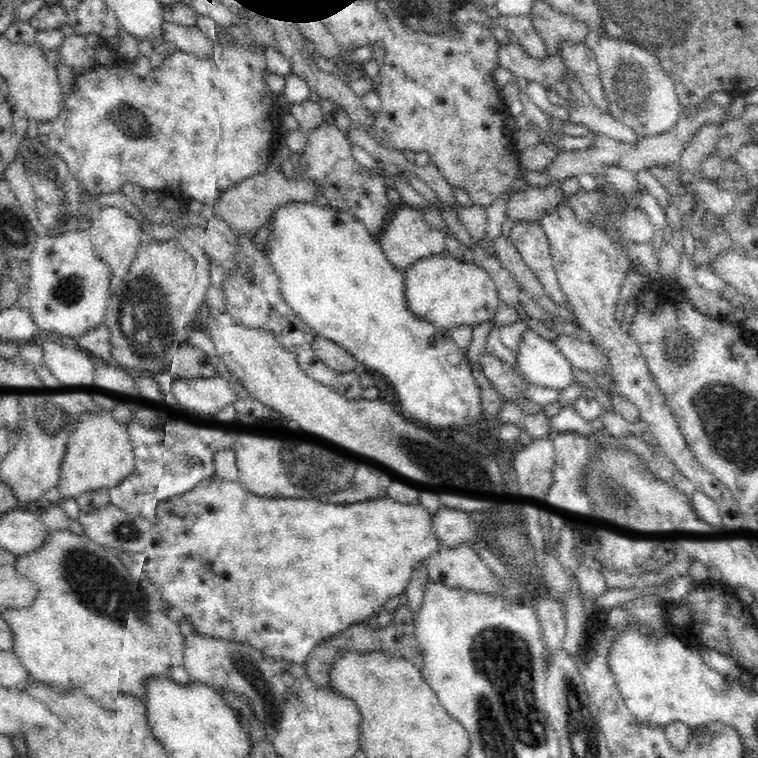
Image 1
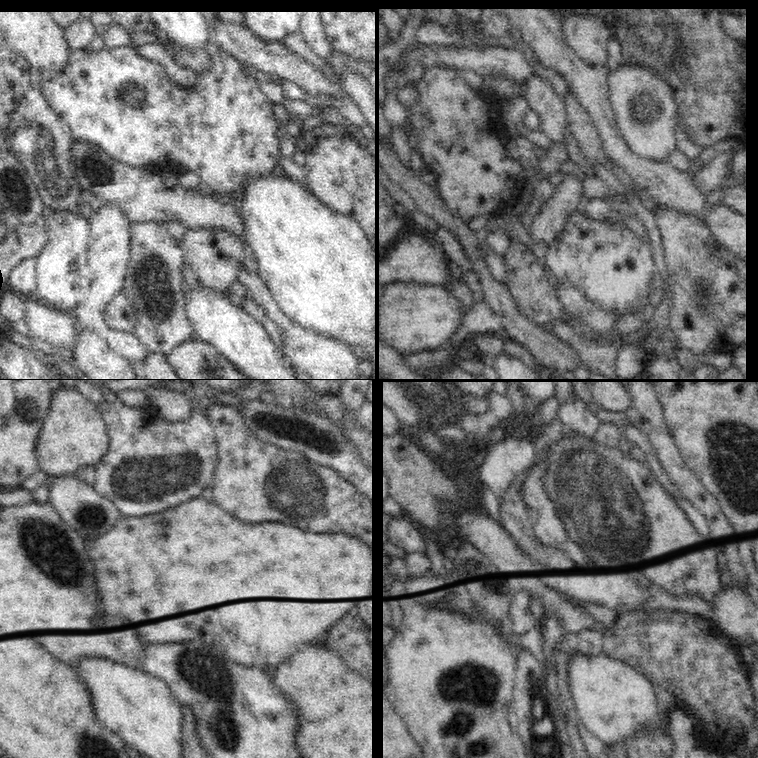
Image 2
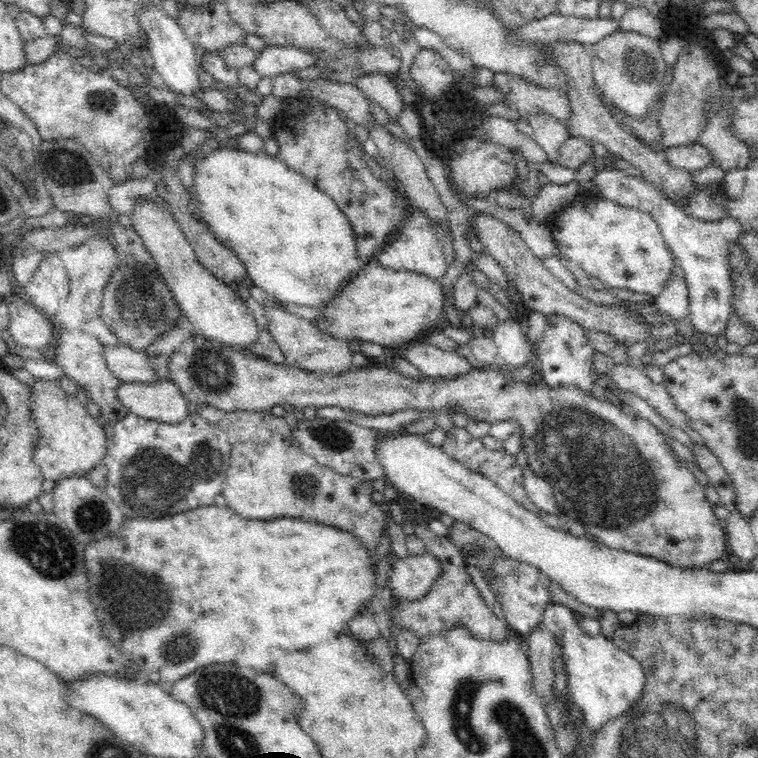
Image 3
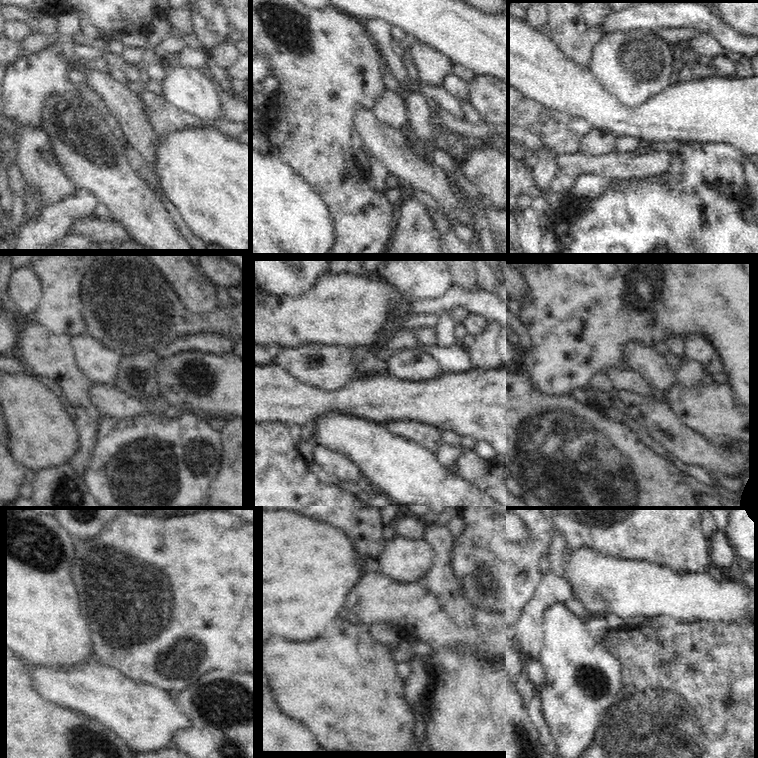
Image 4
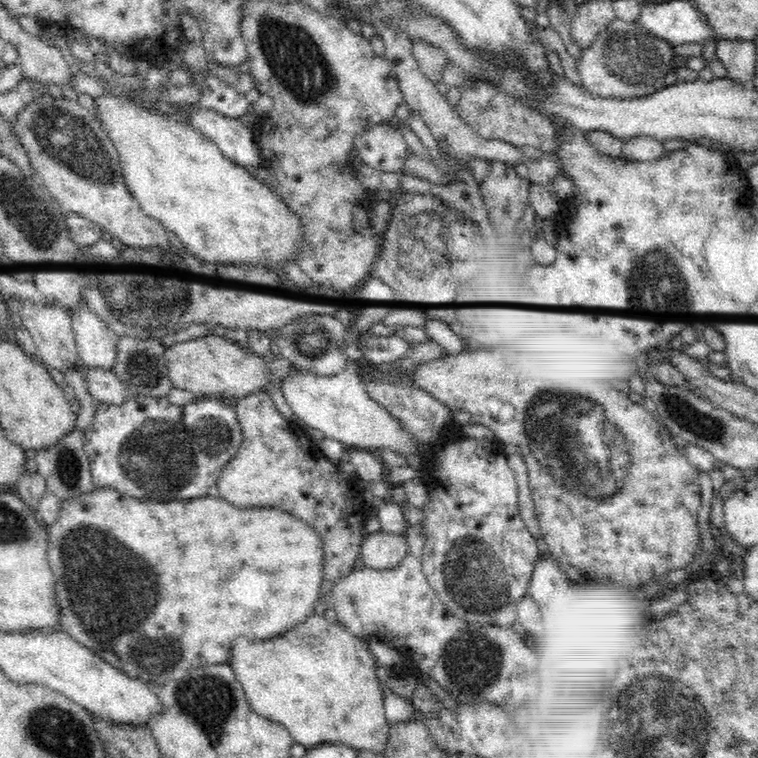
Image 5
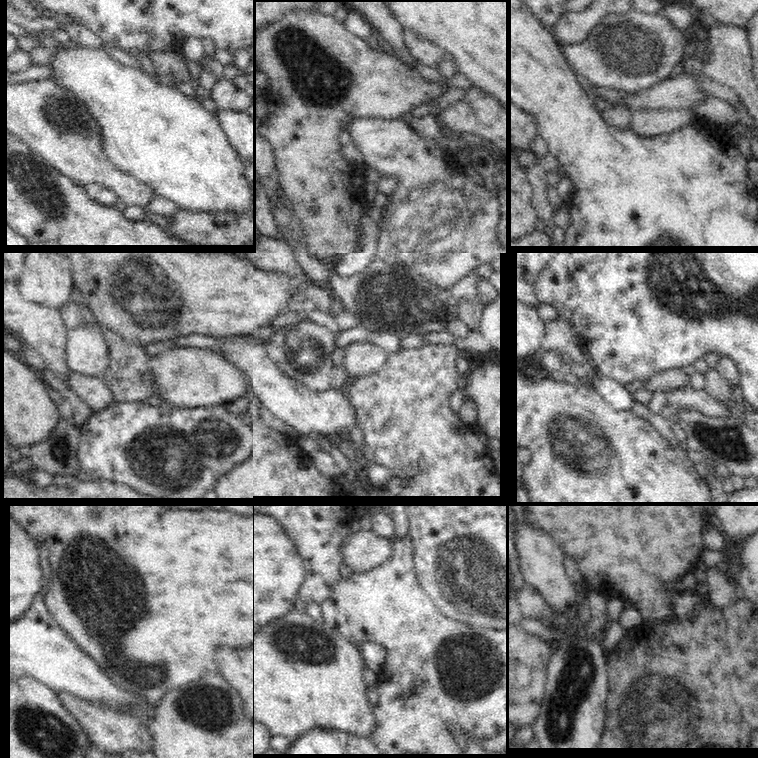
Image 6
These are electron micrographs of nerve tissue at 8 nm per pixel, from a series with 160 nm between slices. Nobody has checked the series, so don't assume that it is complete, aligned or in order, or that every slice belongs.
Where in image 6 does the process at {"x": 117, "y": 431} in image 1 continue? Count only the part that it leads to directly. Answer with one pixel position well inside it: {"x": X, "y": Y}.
{"x": 16, "y": 401}

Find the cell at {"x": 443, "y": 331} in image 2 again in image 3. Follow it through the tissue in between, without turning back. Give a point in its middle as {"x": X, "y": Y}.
{"x": 384, "y": 307}

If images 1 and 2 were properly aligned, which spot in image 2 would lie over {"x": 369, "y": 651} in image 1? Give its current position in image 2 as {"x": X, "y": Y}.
{"x": 335, "y": 670}

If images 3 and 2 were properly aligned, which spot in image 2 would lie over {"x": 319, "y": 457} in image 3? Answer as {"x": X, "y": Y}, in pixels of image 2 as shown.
{"x": 307, "y": 462}

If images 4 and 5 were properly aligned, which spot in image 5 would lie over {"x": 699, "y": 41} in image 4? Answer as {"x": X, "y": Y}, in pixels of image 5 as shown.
{"x": 695, "y": 43}

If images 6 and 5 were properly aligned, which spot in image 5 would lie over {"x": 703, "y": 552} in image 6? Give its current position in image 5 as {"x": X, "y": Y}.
{"x": 700, "y": 555}

